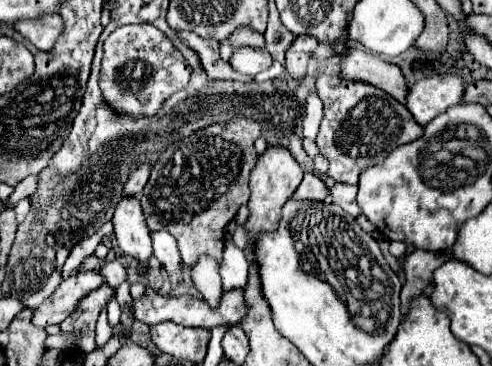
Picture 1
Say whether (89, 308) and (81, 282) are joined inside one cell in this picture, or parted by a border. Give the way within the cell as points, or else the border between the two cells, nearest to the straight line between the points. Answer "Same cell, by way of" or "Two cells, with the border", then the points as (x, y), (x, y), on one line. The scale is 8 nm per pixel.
Two cells, with the border (59, 324), (76, 311), (82, 299), (85, 299), (92, 291), (105, 284)

